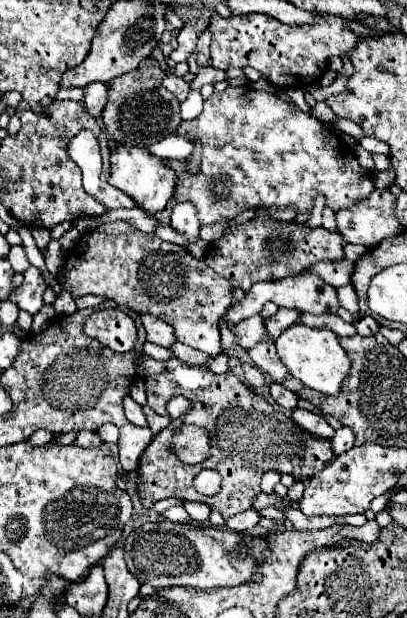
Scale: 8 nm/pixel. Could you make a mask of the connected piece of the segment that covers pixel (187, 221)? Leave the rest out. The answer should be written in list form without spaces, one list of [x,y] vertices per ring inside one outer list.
[[[190,201],[176,203],[176,205],[174,205],[170,225],[172,225],[176,231],[184,233],[184,235],[188,237],[188,241],[196,241],[196,239],[198,239],[198,231],[200,231],[198,211],[194,209],[194,205],[190,205]]]

